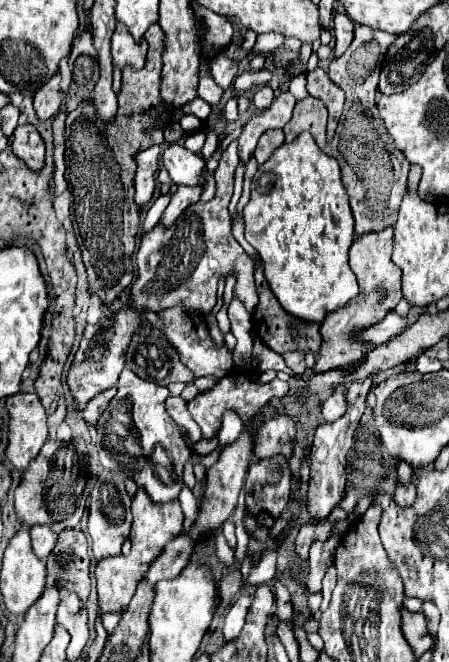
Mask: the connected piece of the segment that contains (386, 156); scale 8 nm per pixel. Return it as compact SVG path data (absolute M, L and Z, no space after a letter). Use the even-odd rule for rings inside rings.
M355 25L355 39L349 45L349 49L341 57L331 61L329 77L347 95L339 127L331 141L327 141L325 137L327 131L325 105L321 105L321 101L313 97L297 101L291 121L283 127L285 143L291 143L303 131L309 131L315 137L321 151L325 151L331 157L337 157L341 165L343 185L347 189L351 211L355 217L355 237L367 235L369 231L383 231L385 227L393 227L393 223L397 223L397 211L401 199L407 193L409 161L401 151L397 151L375 105L375 91L379 83L381 65L385 59L385 51L391 47L393 39L397 39L397 35Z

